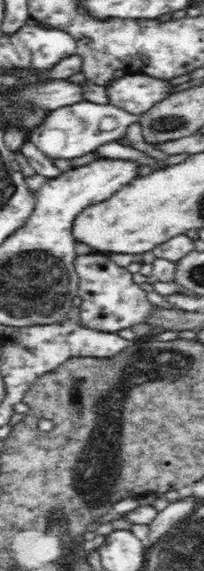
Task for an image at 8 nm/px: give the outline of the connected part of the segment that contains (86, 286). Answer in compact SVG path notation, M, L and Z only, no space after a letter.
M79 255L74 268L79 279L78 296L82 300L79 319L88 328L115 333L153 317L155 306L147 300L145 291L133 282L127 268L115 265L107 255Z

